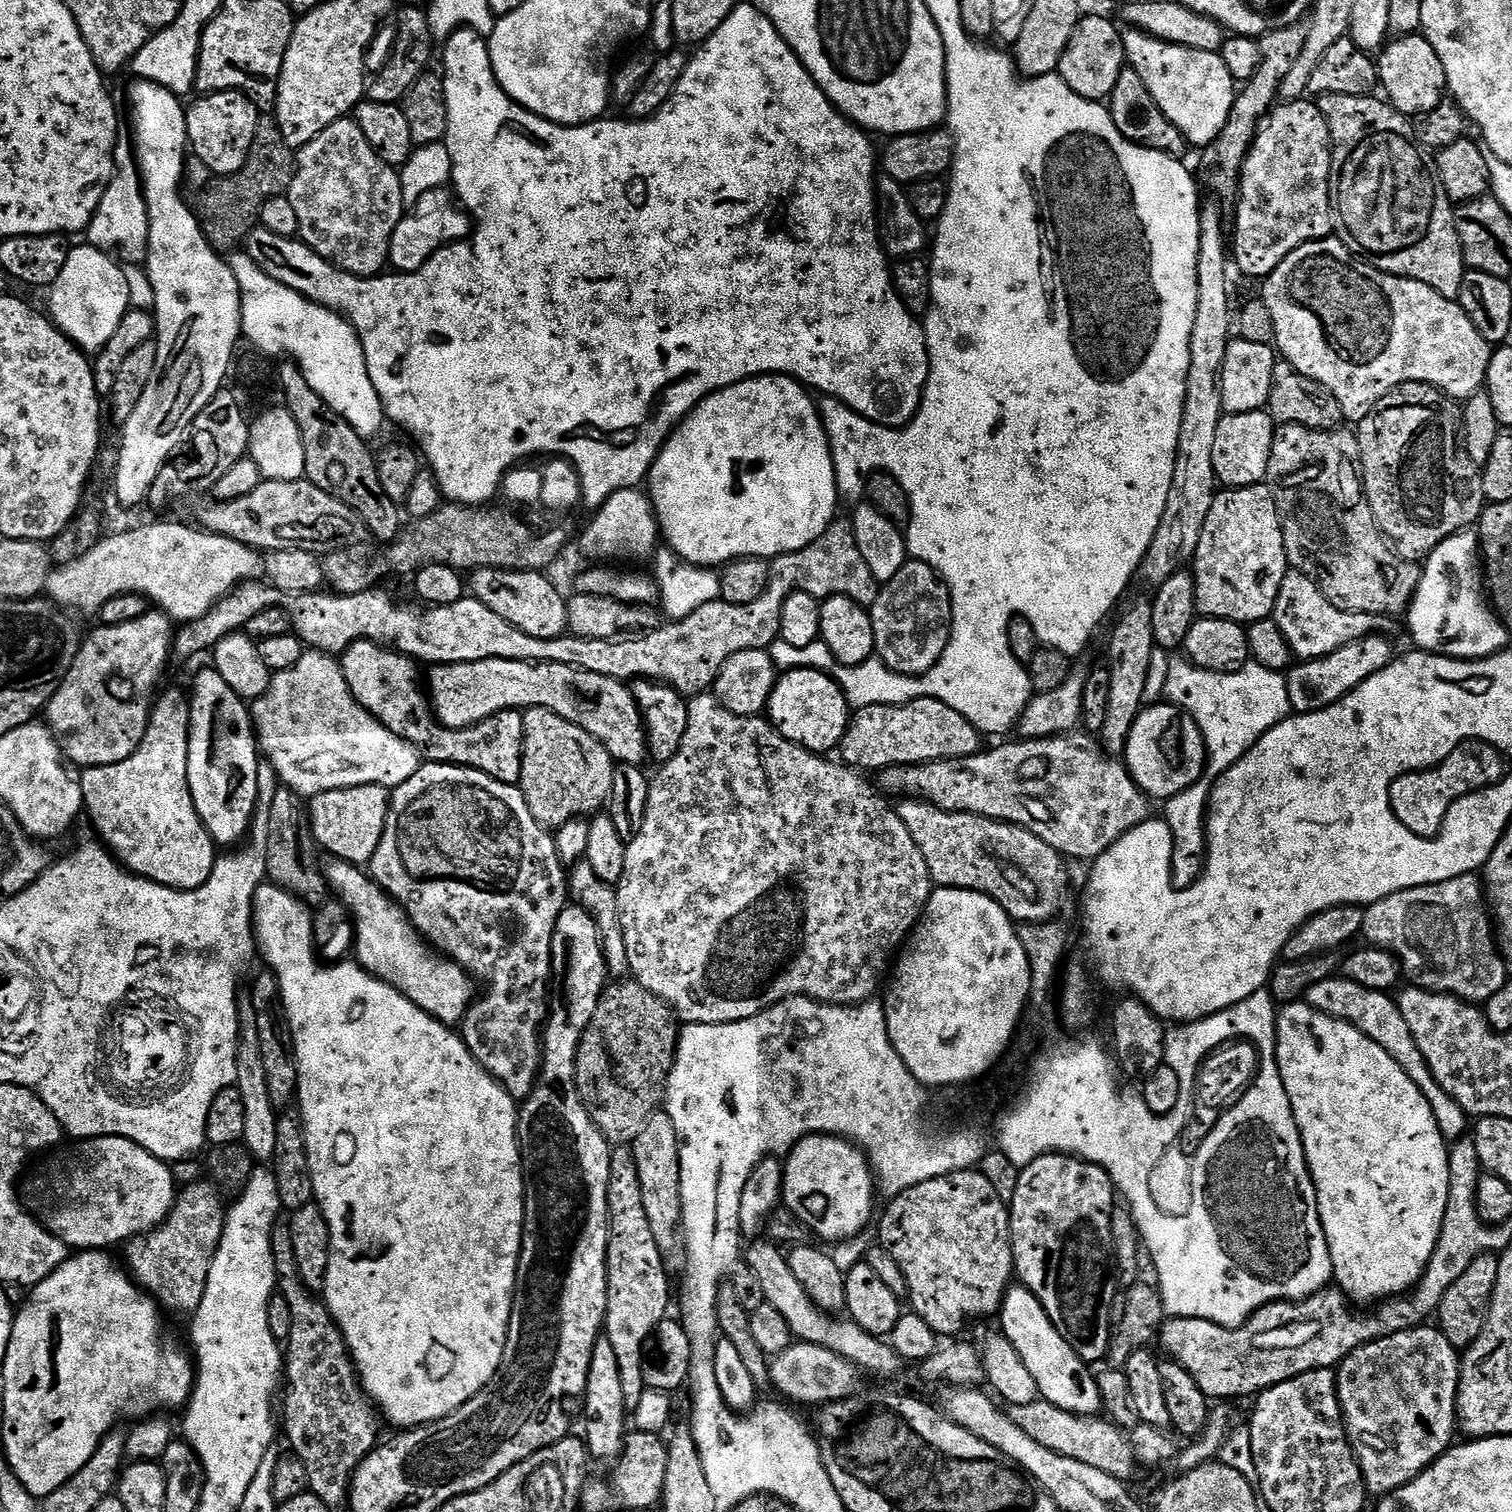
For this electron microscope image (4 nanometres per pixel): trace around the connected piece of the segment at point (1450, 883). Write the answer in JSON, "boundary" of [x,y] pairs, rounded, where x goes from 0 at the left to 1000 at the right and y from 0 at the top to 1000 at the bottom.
{"boundary":[[[974,578],[931,587],[904,599],[901,619],[905,625],[916,627],[926,636],[932,651],[956,656],[977,665],[988,660],[999,647],[983,600],[982,588]]]}

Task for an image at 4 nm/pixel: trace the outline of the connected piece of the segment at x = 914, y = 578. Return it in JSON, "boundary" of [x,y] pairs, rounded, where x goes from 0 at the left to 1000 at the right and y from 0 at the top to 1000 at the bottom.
{"boundary":[[[601,370],[597,377],[594,377],[594,380],[583,388],[575,404],[578,411],[579,434],[593,447],[611,447],[623,435],[630,419],[630,394],[621,380],[609,370]]]}

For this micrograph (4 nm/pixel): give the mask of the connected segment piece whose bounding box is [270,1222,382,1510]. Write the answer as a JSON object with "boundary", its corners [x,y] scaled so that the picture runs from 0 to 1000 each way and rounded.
{"boundary":[[[184,808],[181,811],[179,827],[181,829],[183,854],[189,858],[189,862],[192,863],[192,872],[194,872],[189,887],[189,901],[187,905],[189,911],[187,947],[187,949],[188,947],[190,949],[190,952],[193,954],[192,960],[200,967],[200,970],[202,970],[204,986],[212,991],[219,999],[227,998],[230,994],[230,985],[235,970],[249,958],[252,952],[253,937],[238,916],[233,896],[230,895],[230,888],[228,887],[226,880],[221,874],[217,863],[201,850],[197,843],[197,835],[194,835],[194,821],[192,819],[190,809]]]}

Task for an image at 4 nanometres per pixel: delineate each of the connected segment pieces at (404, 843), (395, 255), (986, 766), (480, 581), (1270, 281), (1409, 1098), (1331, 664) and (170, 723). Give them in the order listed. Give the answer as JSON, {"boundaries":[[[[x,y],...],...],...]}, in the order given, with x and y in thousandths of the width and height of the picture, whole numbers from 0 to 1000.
{"boundaries":[[[[280,504],[278,505],[276,511],[271,512],[271,515],[269,515],[269,517],[259,522],[255,546],[253,549],[253,557],[250,557],[250,562],[247,562],[245,579],[269,603],[272,612],[281,622],[288,625],[296,634],[305,638],[310,642],[310,646],[317,649],[319,653],[320,650],[321,656],[319,653],[316,660],[313,661],[306,675],[307,691],[311,694],[311,697],[313,697],[313,700],[317,704],[327,714],[331,715],[339,728],[342,729],[349,728],[352,720],[354,719],[354,715],[357,713],[358,681],[360,675],[362,674],[362,660],[365,650],[365,618],[366,612],[369,610],[369,604],[372,604],[372,602],[377,595],[374,572],[369,567],[367,552],[359,545],[356,545],[353,538],[351,538],[351,533],[343,520],[329,517],[322,513],[321,511],[317,511],[313,508],[304,508],[302,505]]],[[[296,124],[282,126],[282,128],[279,128],[279,131],[276,131],[273,138],[263,147],[261,157],[258,157],[257,175],[263,181],[276,180],[290,165],[302,161],[304,159],[309,159],[313,153],[312,142],[305,137],[302,130]]],[[[714,483],[703,487],[691,487],[689,489],[672,488],[670,492],[661,492],[659,495],[655,495],[654,497],[649,496],[645,497],[644,500],[634,500],[630,503],[616,503],[614,505],[593,505],[590,508],[584,509],[581,513],[581,523],[588,527],[612,529],[626,537],[641,537],[645,540],[651,540],[655,542],[663,542],[665,545],[673,545],[674,548],[677,548],[679,550],[683,550],[687,554],[689,554],[689,557],[692,557],[692,560],[694,560],[701,564],[702,567],[707,567],[706,566],[710,566],[710,568],[718,569],[718,570],[725,569],[731,562],[734,562],[734,560],[737,560],[737,557],[739,557],[739,554],[742,554],[742,552],[750,549],[750,546],[761,542],[761,537],[759,537],[761,527],[751,519],[750,515],[746,511],[745,505],[733,500],[728,495],[727,489],[723,488]]],[[[316,376],[312,381],[312,394],[324,401],[324,403],[327,403],[329,409],[335,409],[335,411],[343,414],[345,419],[351,419],[351,422],[369,422],[376,418],[376,397],[374,392],[370,392],[360,382],[362,380],[359,378],[343,378],[331,376]]],[[[885,157],[867,159],[865,161],[858,163],[858,165],[853,167],[839,183],[835,183],[835,188],[836,188],[835,198],[843,212],[843,228],[846,235],[849,237],[849,235],[852,237],[851,243],[854,245],[877,255],[877,258],[880,258],[882,261],[882,263],[885,263],[890,278],[899,279],[902,278],[903,274],[906,274],[909,271],[910,267],[923,259],[926,254],[932,254],[933,253],[945,254],[961,265],[968,266],[972,265],[976,259],[979,259],[984,253],[984,245],[988,232],[987,228],[984,228],[983,224],[980,224],[980,221],[978,221],[978,218],[975,218],[975,213],[972,213],[972,210],[966,205],[964,199],[954,197],[954,194],[946,192],[946,189],[937,185],[920,183],[911,179],[907,175],[904,175],[899,169],[896,169]]],[[[862,663],[846,667],[844,700],[870,785],[883,851],[894,861],[915,861],[933,854],[950,826],[959,790],[958,757],[951,747],[946,729],[911,689]]],[[[915,419],[904,421],[882,430],[882,433],[877,433],[871,437],[864,437],[853,442],[851,445],[853,469],[857,472],[871,471],[885,465],[888,460],[901,454],[903,448],[911,446],[921,438],[922,432],[918,423]]],[[[118,456],[106,457],[101,470],[98,482],[89,499],[77,505],[56,508],[52,515],[54,520],[56,537],[61,542],[67,556],[81,573],[95,582],[101,582],[110,587],[128,590],[139,581],[144,568],[144,559],[131,541],[128,528],[124,522],[124,483],[126,483],[126,463]]]]}

